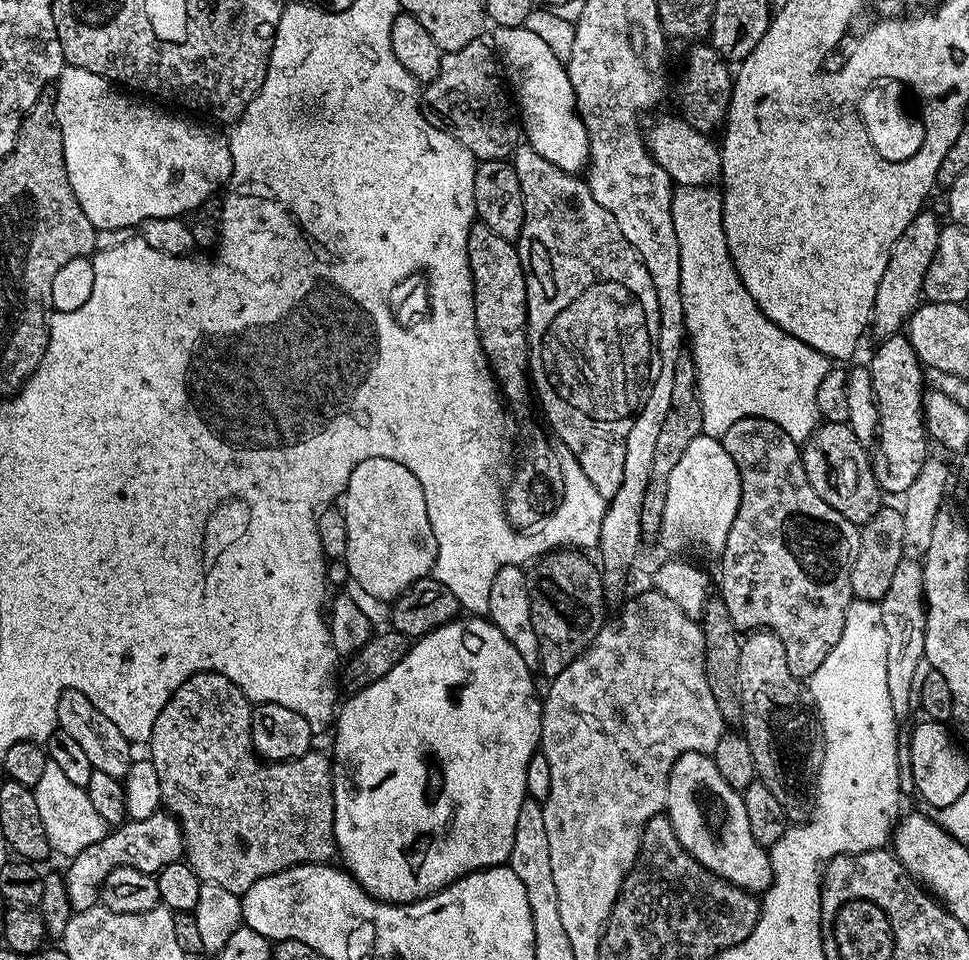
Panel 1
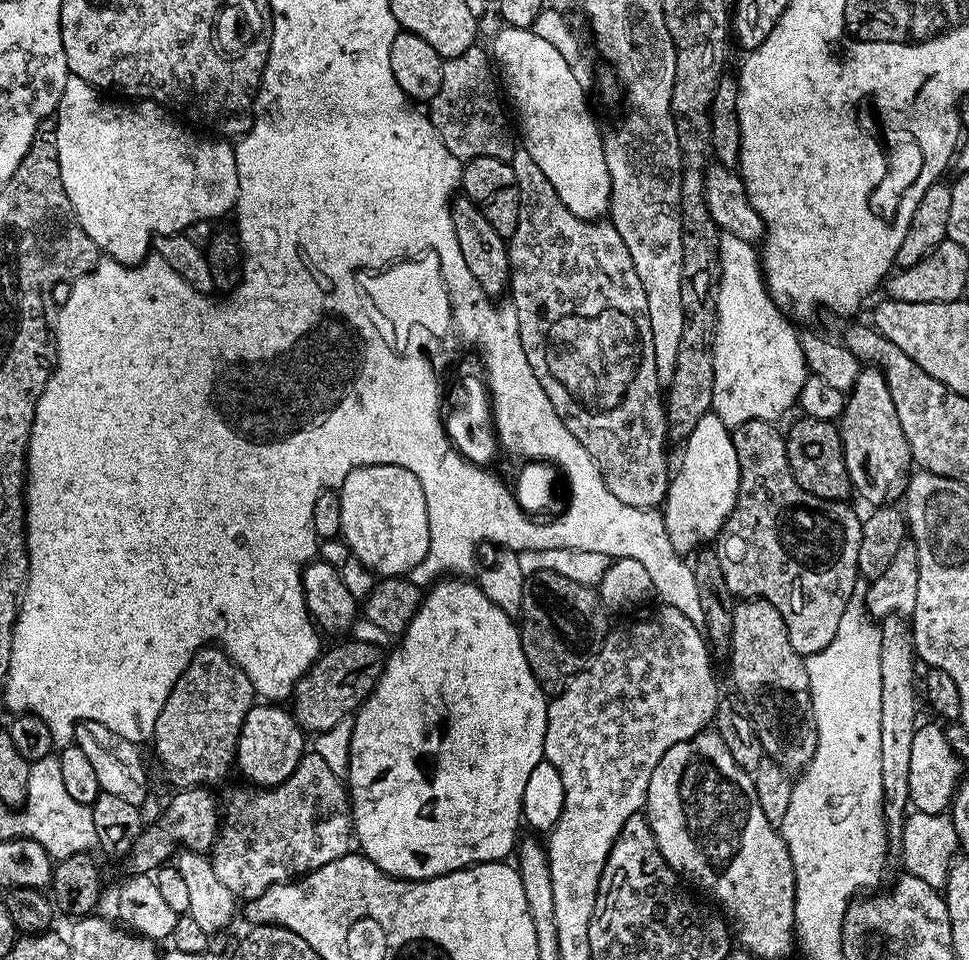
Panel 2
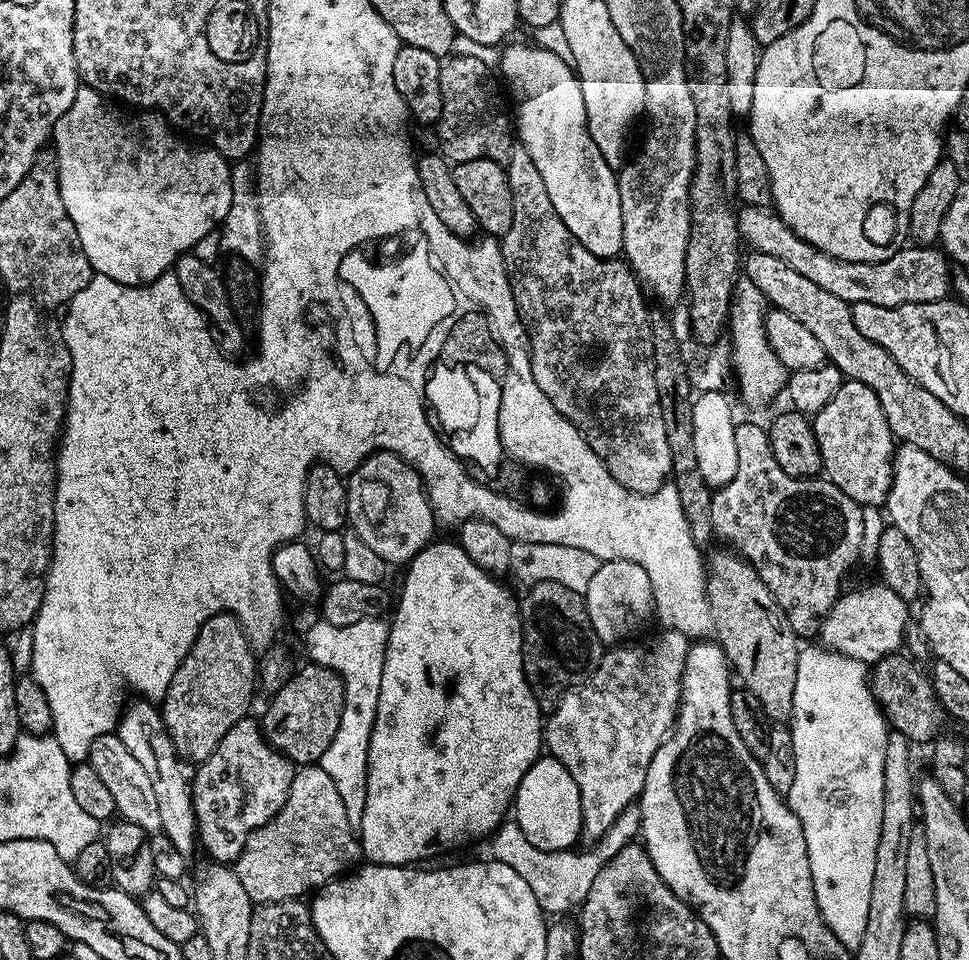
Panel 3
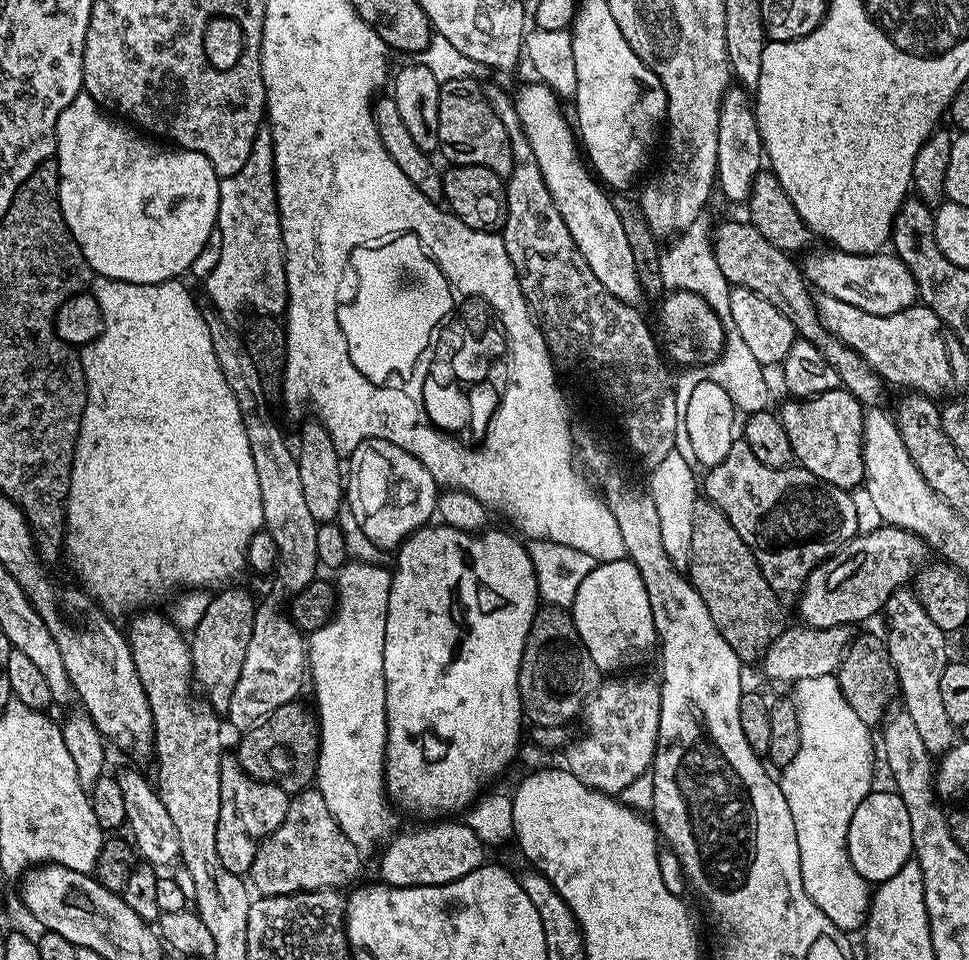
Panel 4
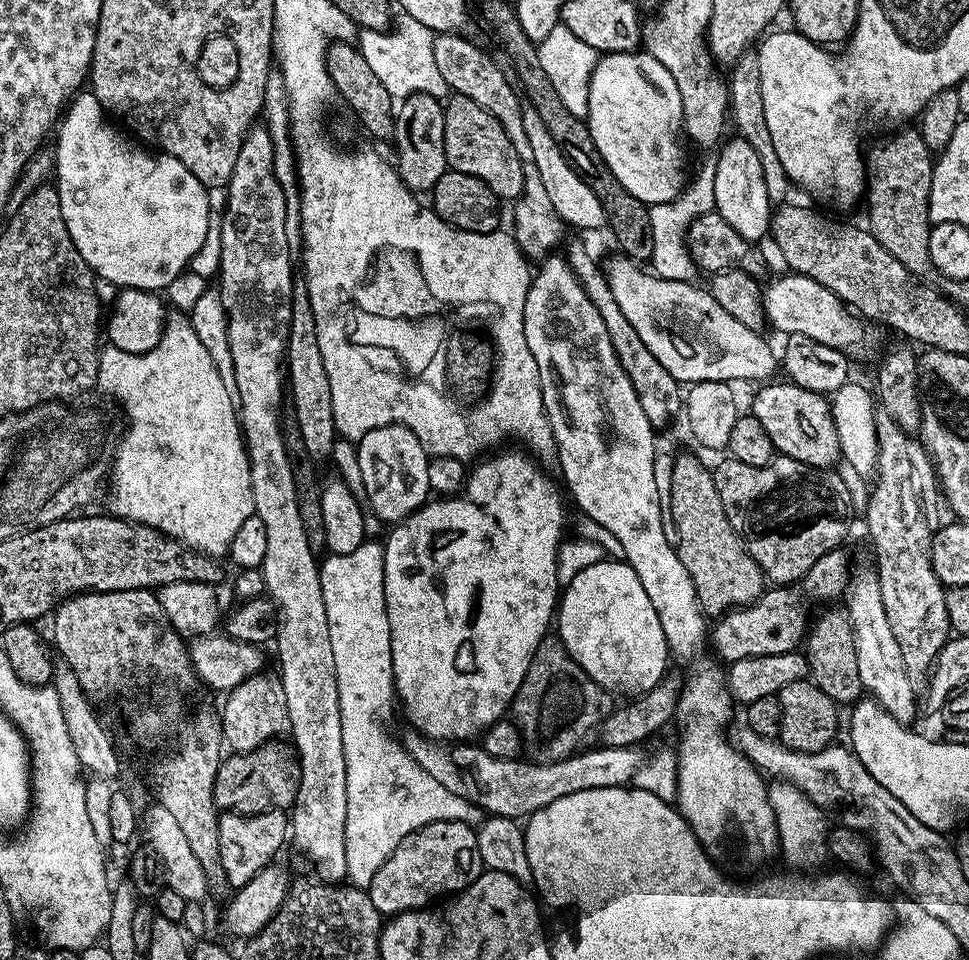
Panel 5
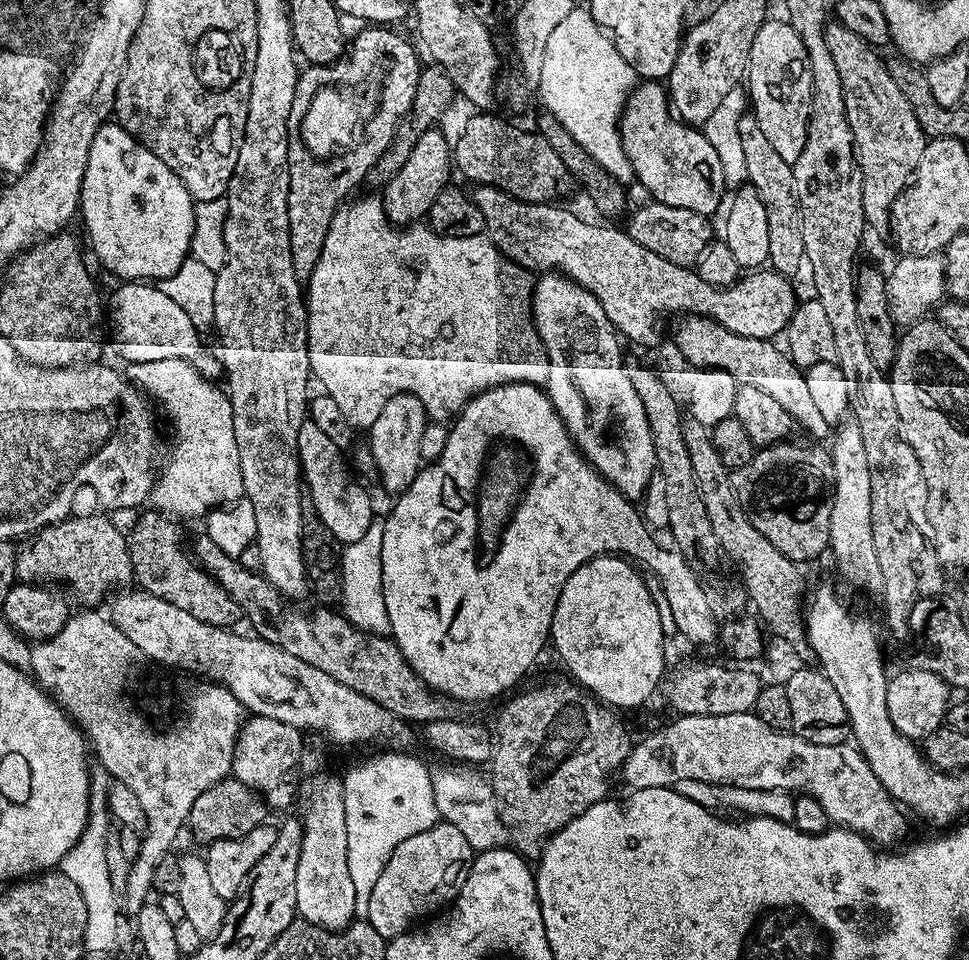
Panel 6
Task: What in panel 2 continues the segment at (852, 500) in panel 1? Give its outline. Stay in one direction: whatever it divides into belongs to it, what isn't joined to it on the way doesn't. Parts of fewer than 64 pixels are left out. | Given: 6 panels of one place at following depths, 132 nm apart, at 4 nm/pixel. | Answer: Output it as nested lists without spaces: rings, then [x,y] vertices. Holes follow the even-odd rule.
[[[800,418],[800,421],[786,432],[784,445],[792,477],[794,482],[798,482],[798,486],[802,486],[802,490],[823,500],[841,502],[847,501],[853,495],[850,474],[846,470],[846,458],[842,454],[840,430],[833,421]]]

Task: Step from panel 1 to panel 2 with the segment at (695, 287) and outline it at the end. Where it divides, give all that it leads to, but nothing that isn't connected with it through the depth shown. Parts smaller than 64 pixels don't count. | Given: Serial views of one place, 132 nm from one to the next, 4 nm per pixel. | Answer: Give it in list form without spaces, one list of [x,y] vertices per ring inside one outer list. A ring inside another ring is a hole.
[[[725,232],[720,233],[720,285],[716,295],[716,337],[712,353],[714,398],[711,411],[722,418],[730,430],[751,420],[779,421],[783,412],[797,407],[802,386],[810,375],[802,354],[800,332],[770,298],[757,249]]]

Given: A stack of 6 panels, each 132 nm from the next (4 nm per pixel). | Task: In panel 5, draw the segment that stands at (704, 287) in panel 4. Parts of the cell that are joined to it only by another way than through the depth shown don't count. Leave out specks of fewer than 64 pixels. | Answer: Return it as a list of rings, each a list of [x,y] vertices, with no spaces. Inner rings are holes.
[[[709,156],[676,199],[668,203],[649,205],[651,234],[654,239],[654,250],[650,261],[653,273],[663,280],[693,281],[698,269],[687,248],[687,230],[697,216],[715,211],[714,176],[717,174],[717,160]]]

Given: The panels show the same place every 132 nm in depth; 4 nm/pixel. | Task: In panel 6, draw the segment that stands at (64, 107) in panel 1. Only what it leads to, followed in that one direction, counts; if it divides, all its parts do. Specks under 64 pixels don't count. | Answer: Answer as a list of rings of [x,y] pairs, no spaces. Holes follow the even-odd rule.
[[[106,122],[92,135],[80,183],[78,216],[84,219],[92,252],[104,263],[106,271],[124,282],[161,282],[175,274],[190,256],[195,209],[182,178],[158,154],[139,144],[121,124]]]

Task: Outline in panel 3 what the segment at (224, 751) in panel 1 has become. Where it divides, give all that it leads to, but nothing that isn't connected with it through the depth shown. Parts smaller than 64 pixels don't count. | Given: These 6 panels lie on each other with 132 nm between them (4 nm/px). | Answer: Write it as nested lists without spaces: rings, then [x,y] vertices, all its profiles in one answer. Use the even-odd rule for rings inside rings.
[[[226,611],[211,616],[198,630],[196,641],[190,646],[186,658],[182,658],[162,701],[164,729],[185,761],[208,760],[210,754],[214,754],[214,746],[222,742],[226,730],[249,715],[248,703],[252,700],[252,691],[258,688],[258,660],[252,657],[252,652],[253,645],[249,644],[238,618]],[[319,763],[305,764],[296,768],[294,782],[282,810],[278,810],[278,814],[274,814],[274,818],[270,818],[266,826],[258,826],[258,830],[254,830],[250,838],[246,838],[242,854],[236,859],[234,871],[246,894],[250,894],[257,905],[273,904],[315,893],[331,880],[345,875],[361,856],[362,849],[354,831],[354,821],[346,814],[342,794],[338,794],[330,774],[326,774]]]

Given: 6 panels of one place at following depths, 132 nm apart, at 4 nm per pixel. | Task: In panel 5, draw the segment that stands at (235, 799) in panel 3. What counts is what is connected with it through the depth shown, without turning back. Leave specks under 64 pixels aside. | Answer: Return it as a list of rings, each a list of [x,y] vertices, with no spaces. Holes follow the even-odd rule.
[[[260,810],[255,814],[223,813],[218,822],[218,850],[222,854],[222,870],[228,879],[228,888],[235,890],[246,886],[258,870],[273,863],[280,847],[290,836],[290,816],[284,810]]]

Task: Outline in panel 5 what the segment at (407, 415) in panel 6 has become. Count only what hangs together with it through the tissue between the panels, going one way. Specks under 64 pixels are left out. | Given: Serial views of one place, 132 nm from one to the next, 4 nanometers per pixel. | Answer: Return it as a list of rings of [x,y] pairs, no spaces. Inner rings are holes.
[[[391,424],[390,426],[378,426],[378,430],[365,432],[363,438],[356,444],[359,469],[362,470],[362,496],[367,507],[385,525],[395,526],[410,514],[416,512],[429,499],[430,474],[428,473],[429,454],[418,442],[412,428],[404,424]]]

